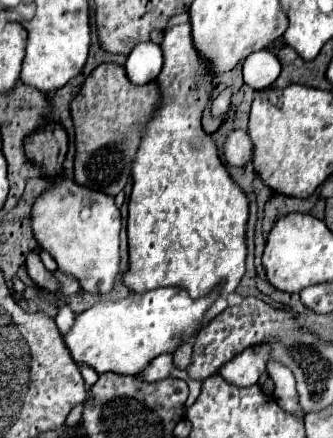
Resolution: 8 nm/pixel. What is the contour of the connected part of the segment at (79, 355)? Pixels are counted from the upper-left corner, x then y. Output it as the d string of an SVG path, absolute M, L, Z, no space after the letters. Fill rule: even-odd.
M158 287L146 293L132 293L120 301L102 301L76 315L76 323L64 337L64 343L78 365L90 365L98 373L114 371L120 375L138 375L158 355L174 353L180 345L194 339L196 333L202 329L202 319L206 311L212 307L218 295L220 293L214 289L208 295L202 295L200 299L192 299L182 287Z

